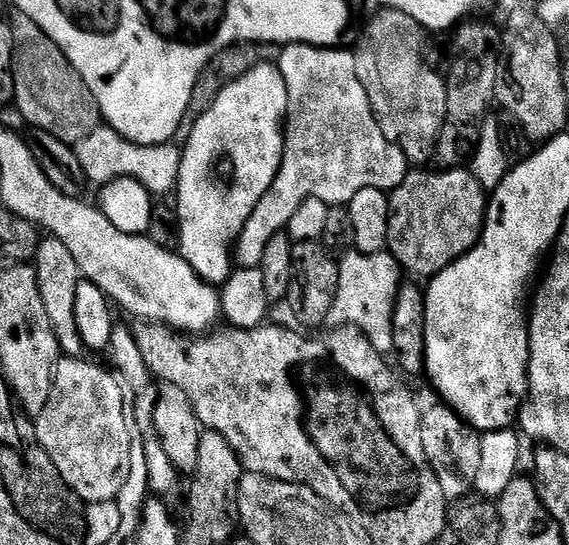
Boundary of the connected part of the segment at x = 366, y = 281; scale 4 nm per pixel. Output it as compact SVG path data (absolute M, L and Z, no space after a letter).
M350 249L341 256L338 264L338 288L336 301L328 313L326 323L330 327L355 327L372 341L378 351L386 353L392 348L392 315L398 288L404 275L399 263L388 250L365 255L363 251Z

